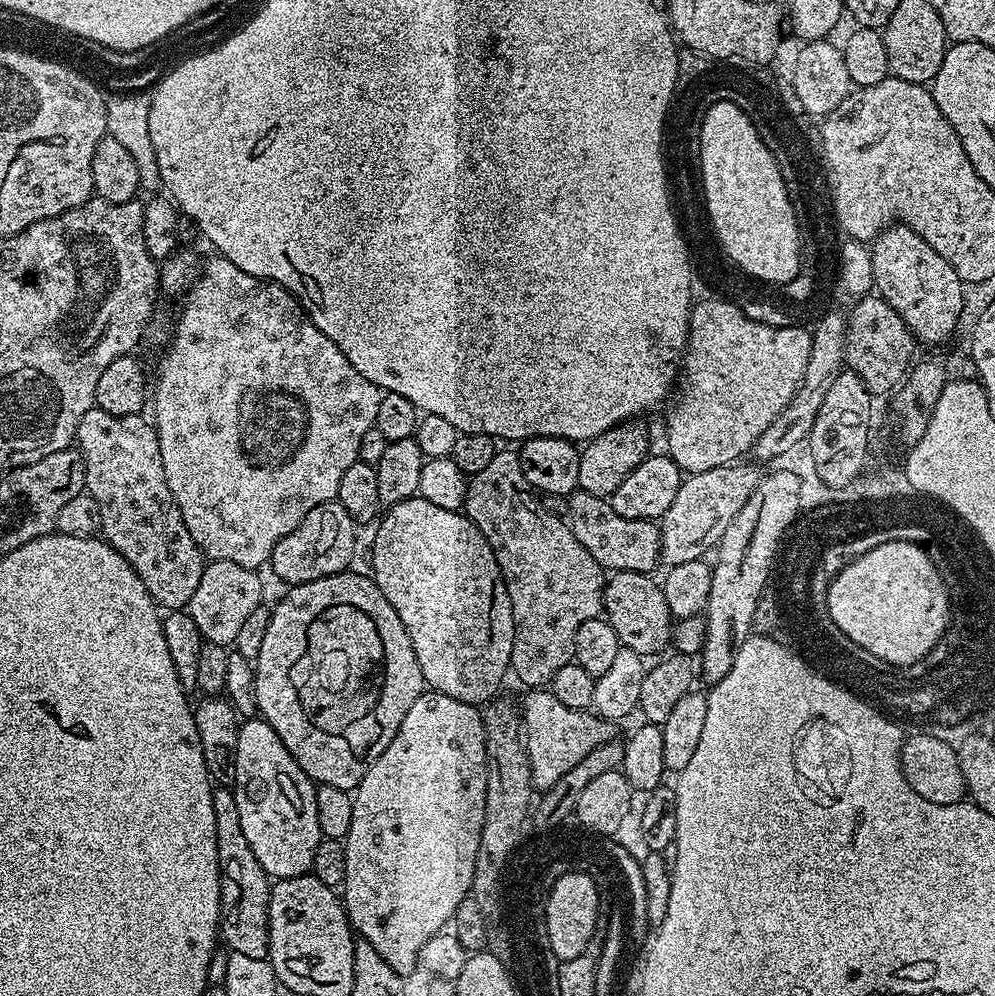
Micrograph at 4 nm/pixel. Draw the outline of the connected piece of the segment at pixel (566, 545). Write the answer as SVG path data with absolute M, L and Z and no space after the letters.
M497 450L486 467L471 473L463 511L474 522L474 526L478 526L494 550L500 577L504 579L510 594L510 606L514 614L511 675L516 675L525 684L525 689L543 689L551 685L554 674L558 674L562 666L573 663L576 655L574 638L578 634L578 626L601 615L604 607L605 569L600 568L594 558L590 558L590 550L586 550L586 546L574 538L569 525L561 517L547 513L542 508L537 493L522 474L522 462L515 451Z

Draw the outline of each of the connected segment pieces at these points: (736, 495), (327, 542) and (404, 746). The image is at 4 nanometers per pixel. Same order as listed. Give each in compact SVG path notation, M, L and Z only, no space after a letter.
M733 462L716 467L714 470L691 473L681 481L674 502L660 520L660 555L665 565L694 562L707 557L707 552L711 548L713 551L719 545L722 534L726 534L726 529L733 524L738 510L742 510L742 506L746 506L750 494L759 486L762 479L762 472L755 468L755 466L757 467L755 463L752 463L753 465L744 463Z
M338 502L330 504L319 504L314 506L314 510L310 510L310 514L306 514L306 518L302 518L302 522L290 534L286 534L286 538L282 538L282 542L278 542L278 546L274 546L272 558L270 561L270 569L280 580L285 580L285 585L295 586L297 584L305 584L306 582L314 582L318 578L326 578L330 574L338 574L345 571L349 567L348 564L352 560L352 555L356 552L356 528L352 516L346 514L346 510Z
M425 690L418 702L410 706L406 718L402 718L402 726L398 726L398 734L394 734L390 746L382 750L382 754L368 768L368 773L362 778L360 785L354 789L354 818L350 818L350 830L343 839L346 850L346 878L342 885L344 910L348 913L348 922L352 925L353 933L359 939L370 942L370 946L374 946L374 950L378 950L378 954L386 958L386 966L393 968L402 978L408 978L412 971L417 971L420 951L426 946L426 942L445 931L444 923L447 920L449 923L455 917L458 906L471 893L474 866L478 858L478 846L486 814L488 759L484 738L484 718L477 705L458 702L441 692Z

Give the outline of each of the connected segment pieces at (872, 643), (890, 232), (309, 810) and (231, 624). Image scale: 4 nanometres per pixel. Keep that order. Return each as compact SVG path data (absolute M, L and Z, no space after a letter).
M892 541L886 542L884 545L878 545L870 550L869 553L857 558L856 561L850 562L843 571L838 573L829 586L828 594L829 619L833 620L838 630L842 630L843 634L848 635L863 650L868 650L870 654L876 655L878 658L885 660L886 663L897 666L909 666L916 664L925 657L931 657L934 650L932 647L939 642L944 636L944 631L950 628L950 599L948 588L944 584L943 577L940 576L939 570L931 555L921 545L910 541Z
M894 224L870 244L875 291L902 317L921 345L940 344L952 336L964 312L966 285L954 266L905 224Z
M248 718L237 730L237 764L234 791L238 802L238 819L242 821L242 831L246 833L246 842L250 842L250 850L254 850L254 858L266 870L273 881L306 876L312 871L314 850L318 850L321 842L318 826L318 806L316 805L317 785L294 762L290 750L282 746L278 734L263 718Z
M215 560L205 565L202 579L186 609L189 616L194 618L203 641L224 647L235 643L243 623L263 601L259 576L255 569L234 562Z

